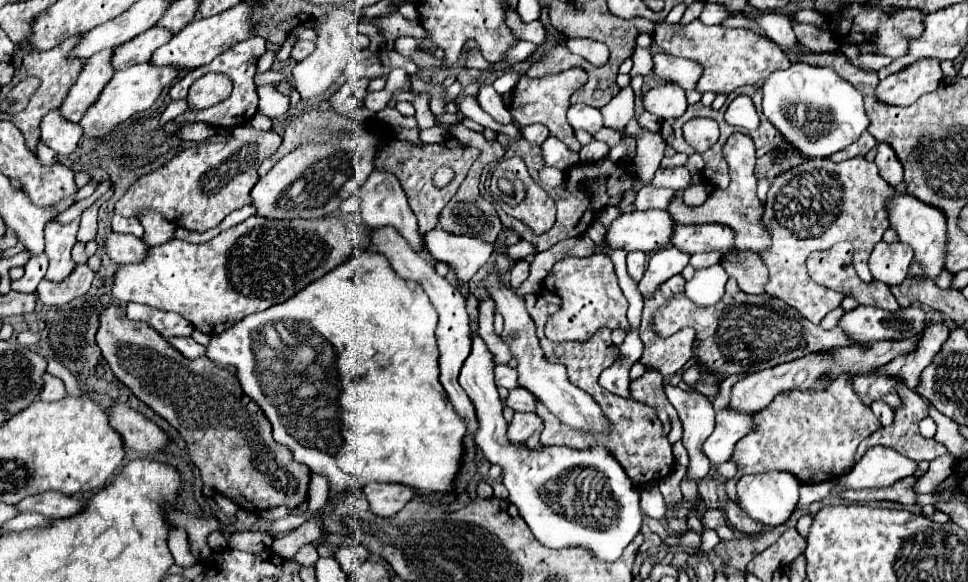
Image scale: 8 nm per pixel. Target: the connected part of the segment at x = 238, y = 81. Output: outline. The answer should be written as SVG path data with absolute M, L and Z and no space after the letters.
M250 37L250 39L246 39L246 41L236 43L230 51L218 55L210 65L198 67L198 69L190 71L188 75L184 75L184 77L170 89L170 97L172 97L172 99L186 99L190 85L192 85L198 77L202 77L202 75L206 75L206 73L222 73L222 75L226 75L226 77L234 83L234 89L232 89L232 95L230 95L226 101L222 101L222 103L218 103L218 105L214 105L214 107L210 107L210 109L204 109L202 113L194 113L194 111L188 109L188 111L182 113L180 117L176 117L176 121L180 121L182 125L184 125L184 123L190 123L190 121L202 121L202 123L214 125L216 129L220 129L220 127L222 127L222 129L230 129L230 127L238 127L238 125L248 123L248 121L256 115L256 111L258 111L258 87L254 85L254 73L256 73L256 59L258 59L262 53L266 53L266 41L262 41L262 37Z

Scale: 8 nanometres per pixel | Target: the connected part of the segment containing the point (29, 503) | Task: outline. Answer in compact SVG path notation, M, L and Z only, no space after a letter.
M46 491L40 495L30 495L16 505L18 511L34 511L34 513L40 513L48 519L70 517L70 515L78 513L82 507L84 507L82 501L68 497L68 495L62 495L58 491Z

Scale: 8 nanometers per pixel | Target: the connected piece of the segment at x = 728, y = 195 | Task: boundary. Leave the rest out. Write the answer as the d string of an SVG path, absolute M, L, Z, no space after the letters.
M734 133L726 141L722 153L724 153L724 159L726 159L728 169L730 169L730 179L732 179L730 187L724 189L724 191L712 191L708 195L708 199L698 207L690 207L690 205L686 205L682 201L682 197L674 197L668 211L672 213L674 221L678 221L682 225L698 225L698 223L722 223L722 225L728 225L736 233L736 249L762 253L762 249L770 249L770 233L766 233L766 227L762 225L764 205L756 197L754 141L750 141L750 137L744 135L744 133Z

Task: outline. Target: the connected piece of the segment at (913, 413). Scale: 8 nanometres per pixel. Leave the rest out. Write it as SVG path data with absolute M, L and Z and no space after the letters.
M904 383L898 385L898 395L902 397L904 405L896 411L896 419L894 419L894 423L892 423L890 427L880 427L878 431L874 431L870 437L864 439L864 441L858 445L856 461L860 461L862 453L864 453L868 447L872 447L872 445L892 447L894 451L898 451L898 453L902 453L904 457L910 457L910 459L914 459L914 461L924 461L924 459L926 459L926 461L932 461L934 457L938 457L938 455L944 453L944 445L942 445L942 443L938 443L936 439L924 439L924 437L920 435L920 431L918 431L918 421L924 419L924 417L928 415L928 409L926 409L924 399L922 399L920 395L916 395L914 391L910 391Z

